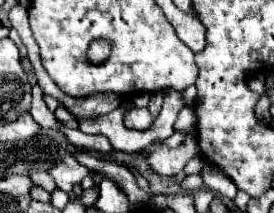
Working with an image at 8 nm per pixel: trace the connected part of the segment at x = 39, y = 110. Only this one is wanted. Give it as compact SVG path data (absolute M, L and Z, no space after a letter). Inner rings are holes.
M33 90L33 104L31 104L29 114L33 116L33 120L35 120L41 128L61 130L61 124L57 122L57 118L55 118L53 112L45 106L45 102L43 102L43 92L41 92L41 90Z

